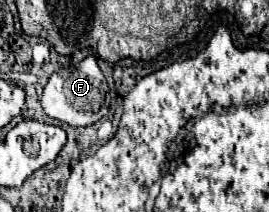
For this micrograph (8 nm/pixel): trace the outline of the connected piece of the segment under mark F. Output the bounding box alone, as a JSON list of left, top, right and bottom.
[40,55,108,127]

